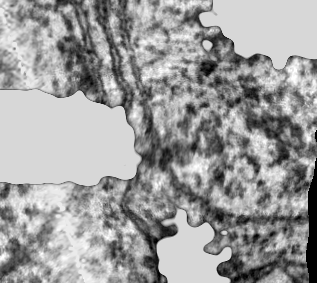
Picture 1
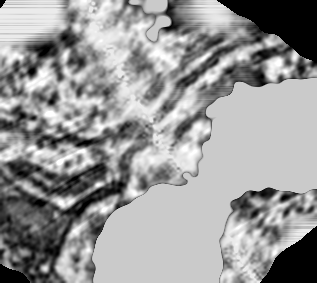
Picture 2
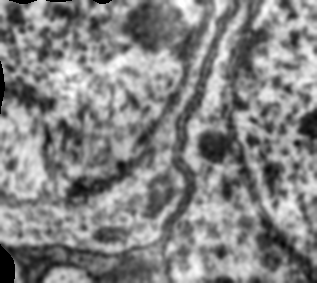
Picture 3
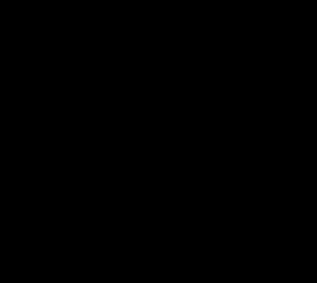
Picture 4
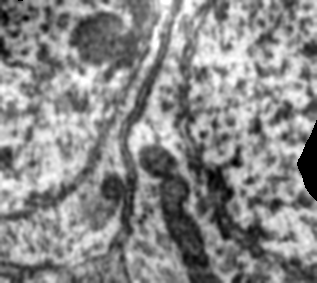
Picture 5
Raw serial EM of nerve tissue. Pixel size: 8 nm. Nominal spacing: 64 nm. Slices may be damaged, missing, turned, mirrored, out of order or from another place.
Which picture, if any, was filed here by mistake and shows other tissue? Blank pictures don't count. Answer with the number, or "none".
none

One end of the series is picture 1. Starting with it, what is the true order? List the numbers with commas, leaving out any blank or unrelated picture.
1, 2, 3, 5

